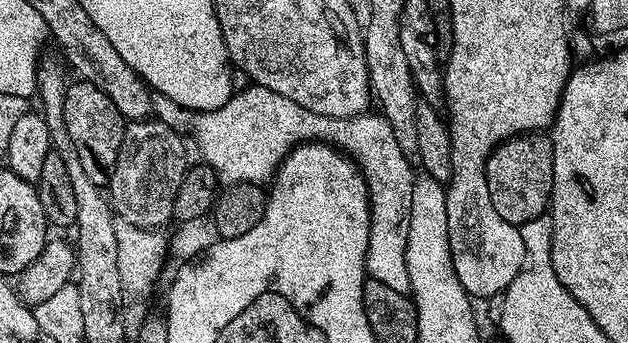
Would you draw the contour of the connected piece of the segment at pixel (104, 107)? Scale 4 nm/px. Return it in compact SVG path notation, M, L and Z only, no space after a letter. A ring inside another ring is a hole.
M81 79L75 82L75 85L73 82L66 87L64 122L67 124L72 142L76 145L85 174L92 183L99 187L106 187L110 184L110 176L116 167L116 159L120 155L127 122L120 115L120 111L116 111L116 103L112 103L112 99L108 99L108 95L100 91L100 87Z

